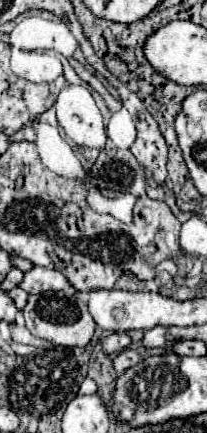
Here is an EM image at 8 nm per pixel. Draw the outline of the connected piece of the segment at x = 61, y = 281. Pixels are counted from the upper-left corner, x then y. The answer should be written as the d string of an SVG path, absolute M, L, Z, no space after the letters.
M33 267L29 273L25 273L25 279L19 283L19 287L27 293L45 293L45 291L61 291L71 285L61 271Z

